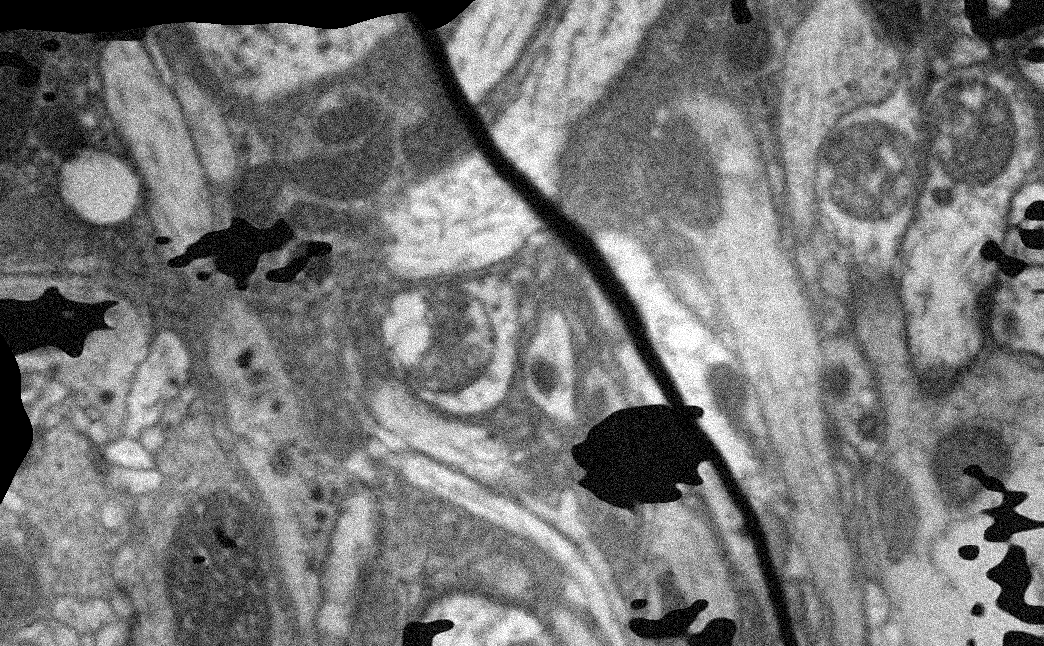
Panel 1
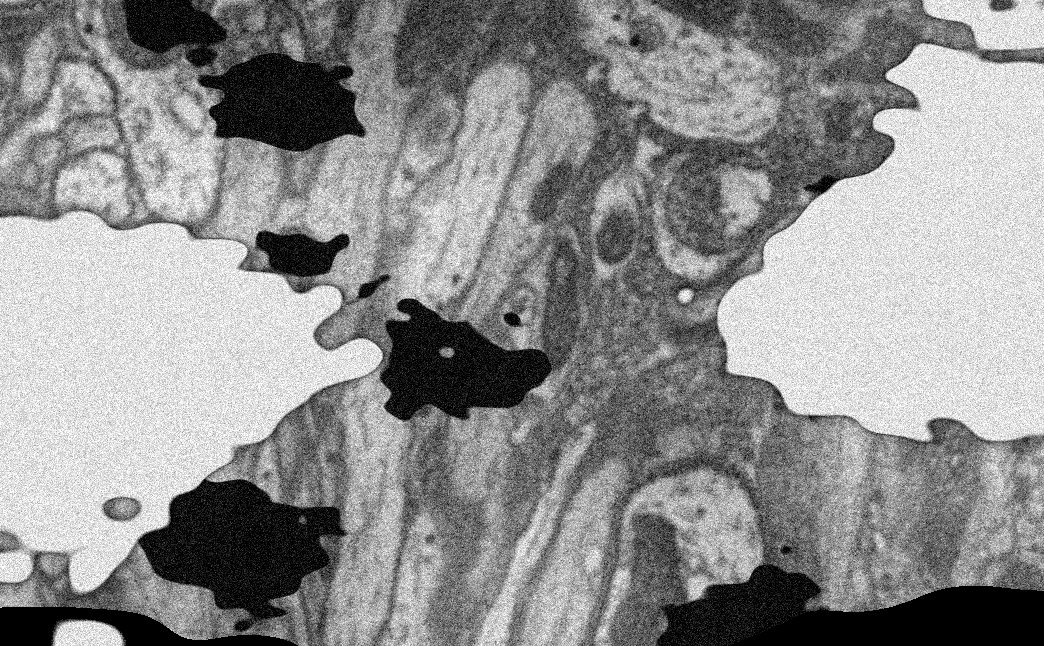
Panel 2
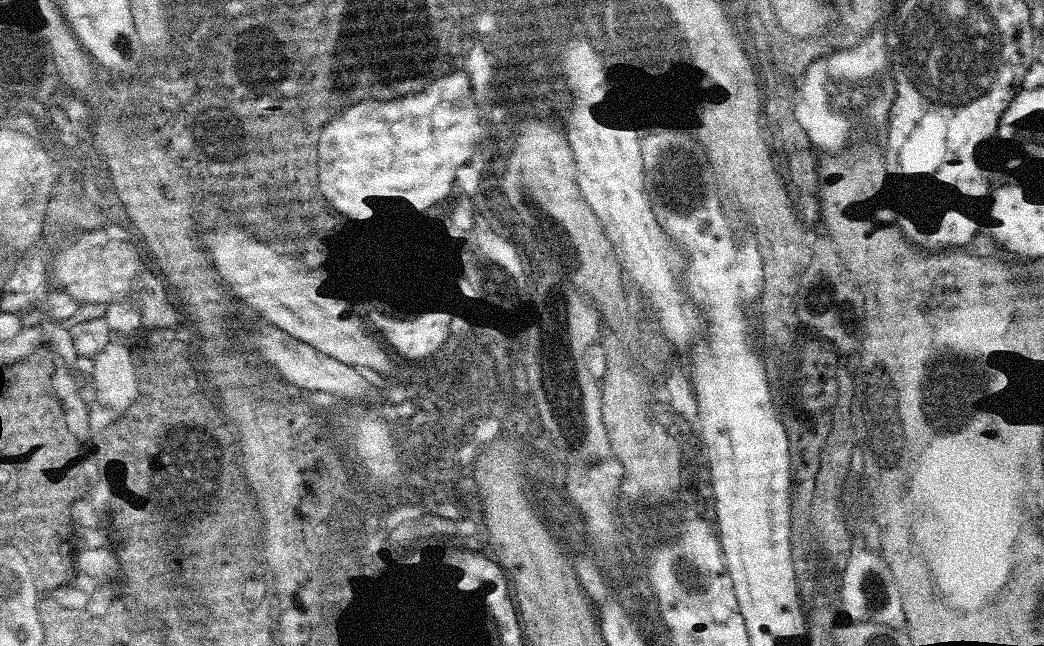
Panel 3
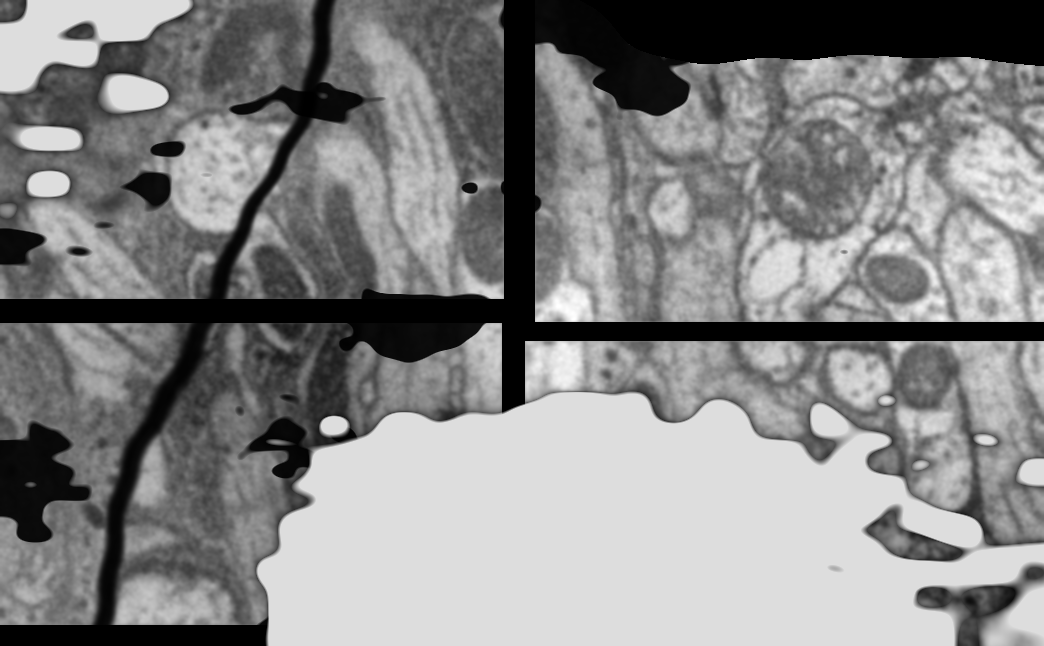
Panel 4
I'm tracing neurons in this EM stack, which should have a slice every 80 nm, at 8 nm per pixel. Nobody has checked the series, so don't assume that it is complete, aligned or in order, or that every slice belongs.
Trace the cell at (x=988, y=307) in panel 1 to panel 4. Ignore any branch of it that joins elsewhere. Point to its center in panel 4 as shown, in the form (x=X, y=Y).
(x=859, y=377)

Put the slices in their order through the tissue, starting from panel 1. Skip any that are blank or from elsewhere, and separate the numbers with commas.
1, 2, 3, 4

